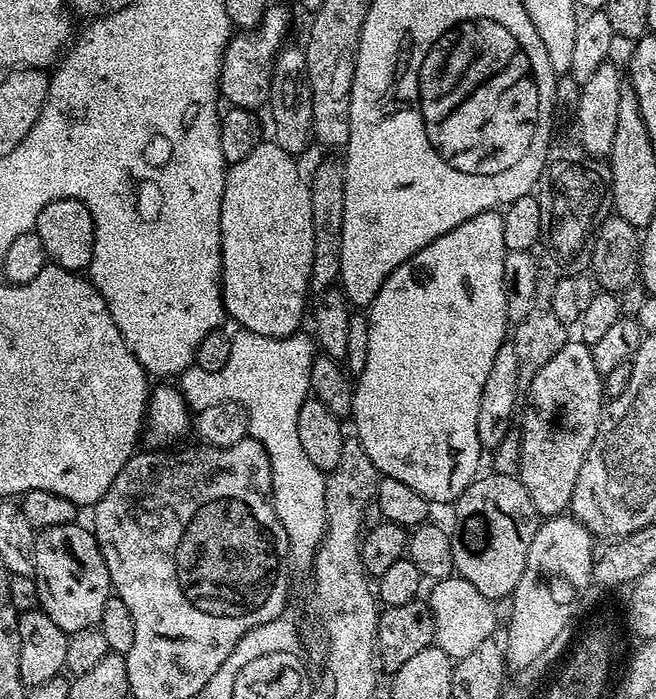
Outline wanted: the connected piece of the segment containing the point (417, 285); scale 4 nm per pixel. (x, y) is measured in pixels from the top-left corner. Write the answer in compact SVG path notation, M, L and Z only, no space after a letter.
M499 211L483 212L439 236L430 246L418 250L402 266L398 266L386 278L382 290L374 298L374 302L367 309L368 318L368 353L366 354L366 370L355 381L352 394L351 423L356 423L355 439L362 442L366 454L374 462L374 466L380 472L381 477L389 476L398 478L398 482L406 482L422 498L426 498L433 505L451 505L464 493L473 480L476 479L480 468L480 446L482 439L478 436L478 412L479 400L483 386L486 383L487 374L490 372L491 363L494 362L499 347L506 343L506 333L510 328L510 321L506 314L506 290L504 289L504 257L506 249L502 238L503 215Z

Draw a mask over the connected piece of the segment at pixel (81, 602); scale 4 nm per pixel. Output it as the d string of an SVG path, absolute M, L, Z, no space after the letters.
M80 522L50 526L39 529L36 538L36 574L34 579L40 599L39 611L45 612L56 625L62 626L62 630L69 634L97 627L102 618L102 606L106 606L112 592L110 574L106 570L106 562L102 558L96 537L85 525L84 528Z

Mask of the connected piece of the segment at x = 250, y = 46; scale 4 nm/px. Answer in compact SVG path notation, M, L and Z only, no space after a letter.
M269 3L257 28L240 30L233 35L224 48L220 67L219 95L234 108L260 110L267 105L272 85L272 66L276 55L285 47L292 28L292 12L284 4Z

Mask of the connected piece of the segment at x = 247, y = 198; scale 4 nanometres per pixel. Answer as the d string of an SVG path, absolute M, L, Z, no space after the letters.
M262 142L251 152L242 158L242 162L231 165L226 178L225 190L222 192L222 214L221 214L221 297L224 299L224 311L229 317L237 320L239 327L245 332L254 334L266 334L266 338L282 338L292 336L301 331L303 322L306 320L306 309L310 304L310 289L308 279L310 278L310 266L314 262L314 218L310 214L310 184L300 173L297 157L291 156L282 146L274 142Z

